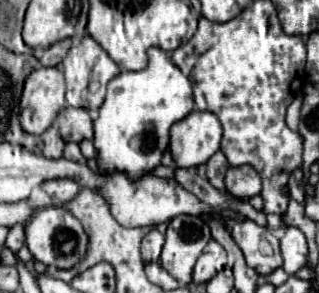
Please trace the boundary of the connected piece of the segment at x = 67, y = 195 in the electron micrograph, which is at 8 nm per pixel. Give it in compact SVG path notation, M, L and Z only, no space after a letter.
M52 179L52 181L46 181L46 183L42 185L42 189L44 189L52 199L66 203L66 201L72 201L72 199L78 195L80 185L78 185L76 181L72 181L72 179Z

